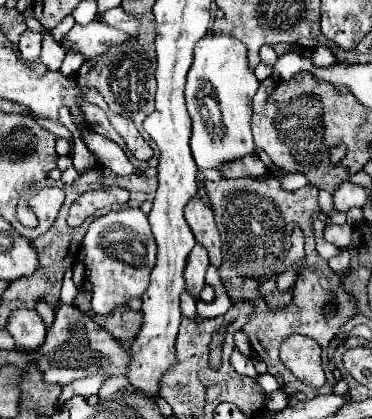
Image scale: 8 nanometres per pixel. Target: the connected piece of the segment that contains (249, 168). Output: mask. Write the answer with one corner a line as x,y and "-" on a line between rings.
247,155
235,163
227,163
219,169
227,179
237,179
237,177
263,177
267,175
267,167
265,163
255,157
255,155

